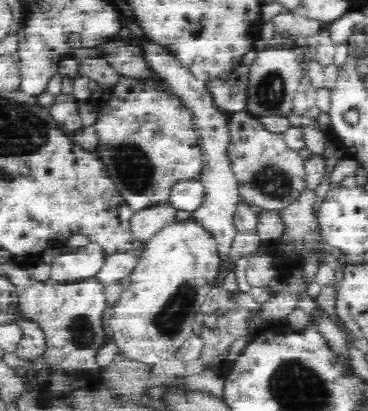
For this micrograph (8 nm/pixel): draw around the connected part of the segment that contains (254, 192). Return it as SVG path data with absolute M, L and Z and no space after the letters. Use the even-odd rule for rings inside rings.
M246 110L240 114L231 113L228 122L232 140L228 146L228 157L236 177L241 199L262 210L284 210L292 206L300 194L307 189L305 180L305 159L299 152L288 150L282 133L264 128L256 116Z

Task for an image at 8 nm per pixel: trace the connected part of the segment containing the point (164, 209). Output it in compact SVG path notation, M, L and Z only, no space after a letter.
M168 202L133 212L129 220L130 230L138 242L146 243L166 225L176 222L176 212Z

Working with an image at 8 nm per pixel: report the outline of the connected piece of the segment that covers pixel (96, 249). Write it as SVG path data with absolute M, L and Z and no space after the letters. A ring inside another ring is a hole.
M98 244L64 253L57 251L50 264L51 279L59 283L73 283L94 275L102 268L104 252Z

